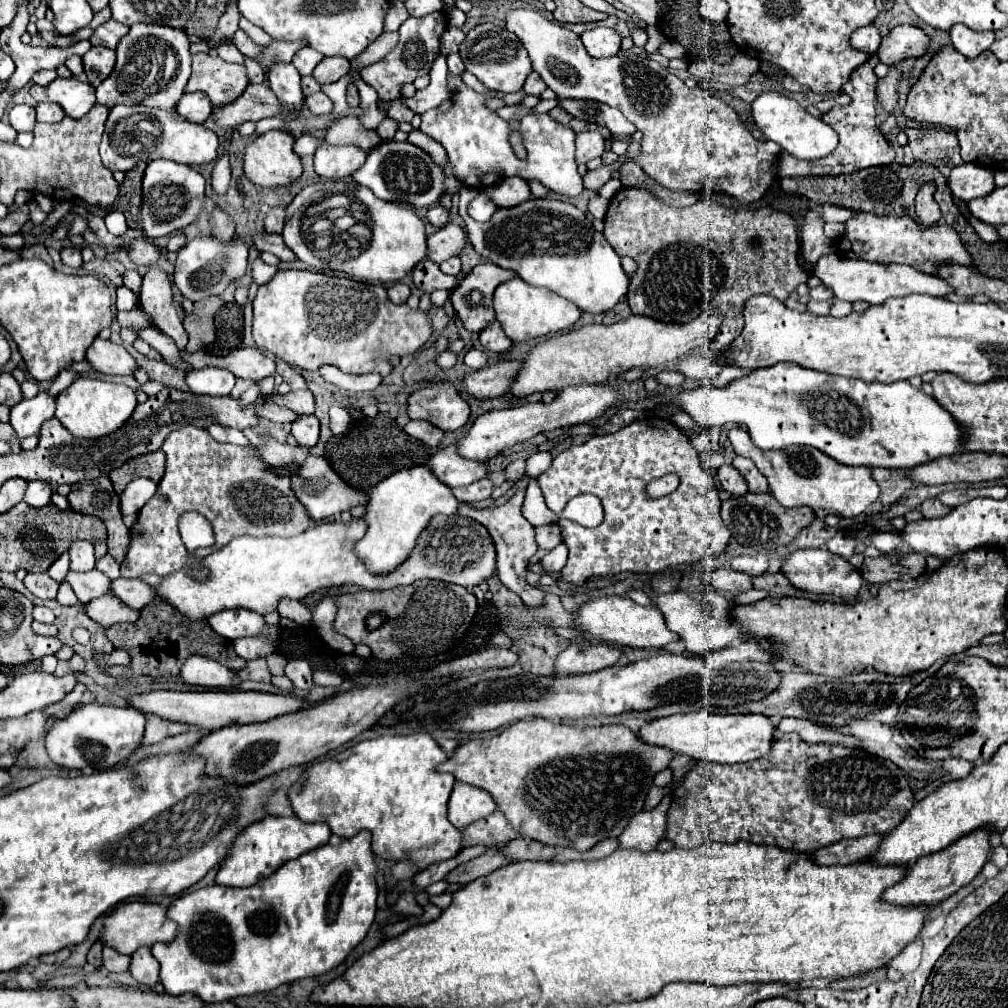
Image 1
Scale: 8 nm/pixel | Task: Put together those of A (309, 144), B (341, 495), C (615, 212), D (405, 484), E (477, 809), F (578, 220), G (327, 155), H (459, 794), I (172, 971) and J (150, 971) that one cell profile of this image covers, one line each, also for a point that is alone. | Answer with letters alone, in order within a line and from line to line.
A
B
C
D
E H
F
G
I
J

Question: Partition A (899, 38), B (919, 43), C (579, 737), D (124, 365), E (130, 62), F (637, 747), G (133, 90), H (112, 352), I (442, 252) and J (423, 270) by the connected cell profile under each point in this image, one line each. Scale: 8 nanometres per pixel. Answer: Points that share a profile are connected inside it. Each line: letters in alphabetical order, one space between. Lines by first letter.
A B
C F
D H
E G
I
J

